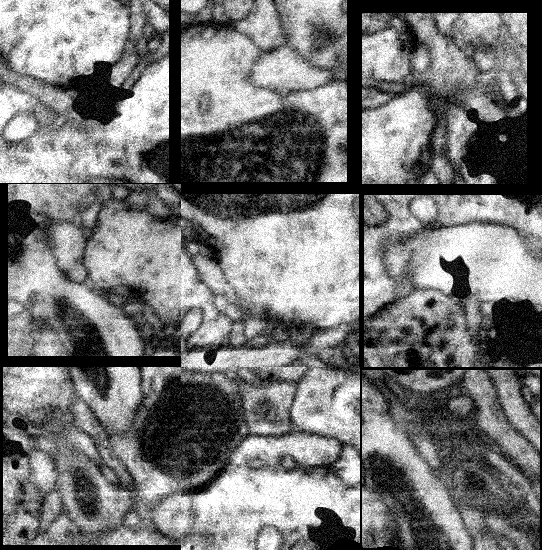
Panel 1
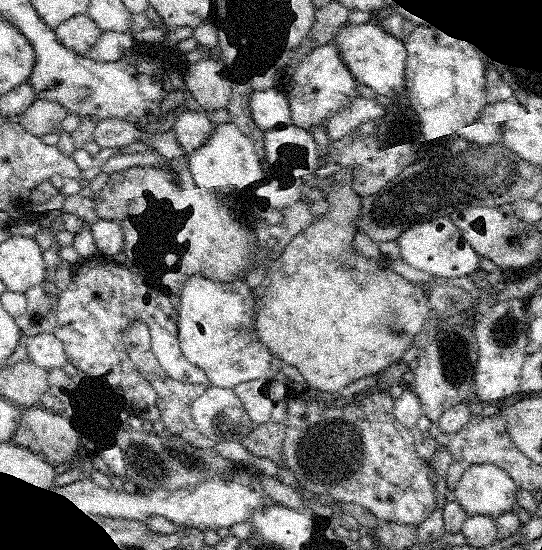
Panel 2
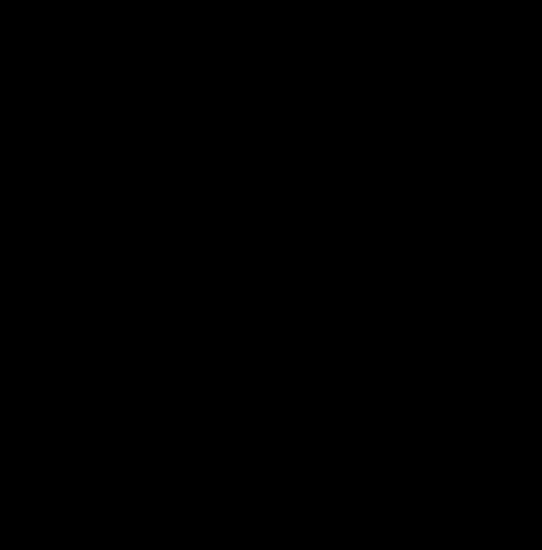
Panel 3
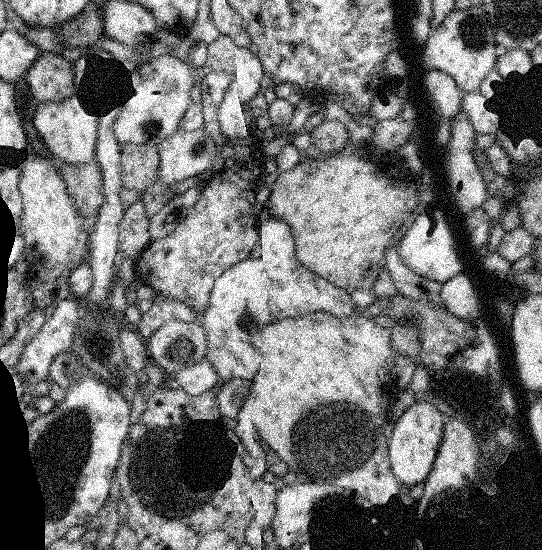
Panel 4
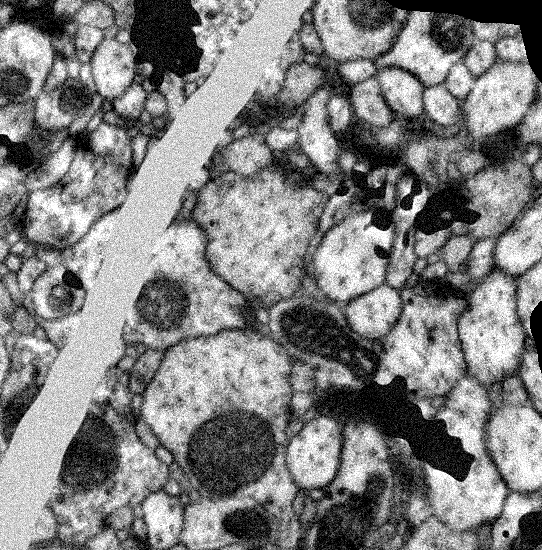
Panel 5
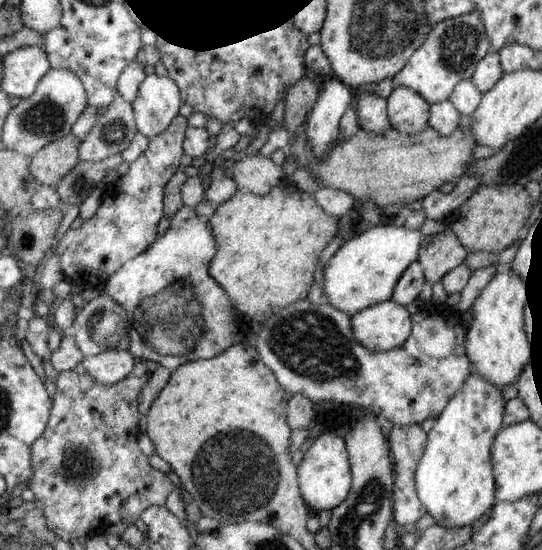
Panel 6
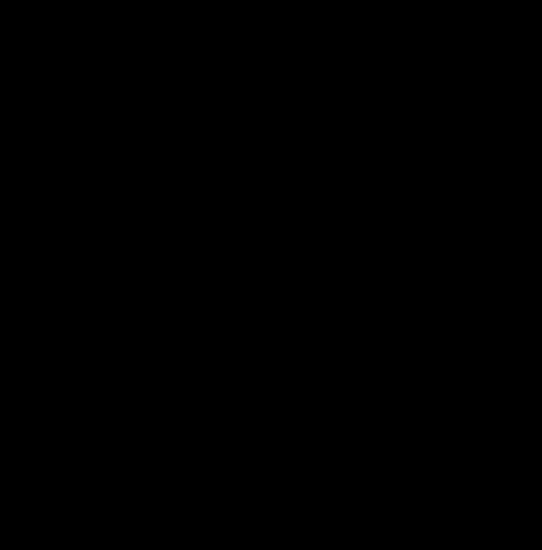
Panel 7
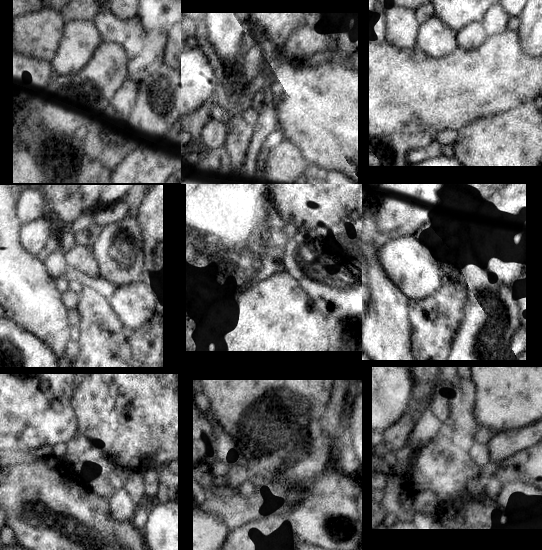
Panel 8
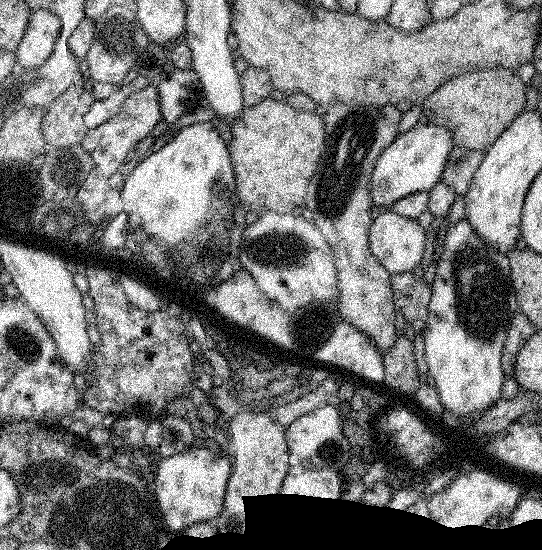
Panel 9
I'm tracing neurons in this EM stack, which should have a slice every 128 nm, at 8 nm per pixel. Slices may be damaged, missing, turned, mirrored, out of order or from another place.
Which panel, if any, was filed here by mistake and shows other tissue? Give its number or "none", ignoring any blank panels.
1

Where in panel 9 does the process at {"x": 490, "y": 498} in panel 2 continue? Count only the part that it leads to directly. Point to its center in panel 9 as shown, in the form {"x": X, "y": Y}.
{"x": 193, "y": 486}

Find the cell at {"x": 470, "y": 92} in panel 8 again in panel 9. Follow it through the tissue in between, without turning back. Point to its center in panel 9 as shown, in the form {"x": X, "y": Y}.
{"x": 337, "y": 58}

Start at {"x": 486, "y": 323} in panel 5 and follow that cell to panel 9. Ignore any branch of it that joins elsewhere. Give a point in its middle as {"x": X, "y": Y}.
{"x": 494, "y": 205}

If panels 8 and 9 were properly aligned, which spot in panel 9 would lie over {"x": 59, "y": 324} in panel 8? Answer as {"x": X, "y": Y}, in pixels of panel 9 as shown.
{"x": 73, "y": 303}

